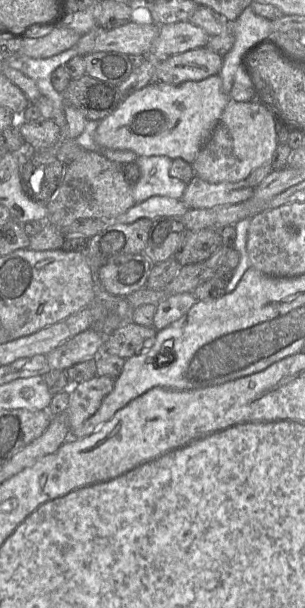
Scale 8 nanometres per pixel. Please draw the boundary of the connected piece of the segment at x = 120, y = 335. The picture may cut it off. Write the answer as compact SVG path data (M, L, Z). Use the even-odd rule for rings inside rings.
M127 323L105 339L104 353L128 359L139 354L154 341L157 330L151 327Z

